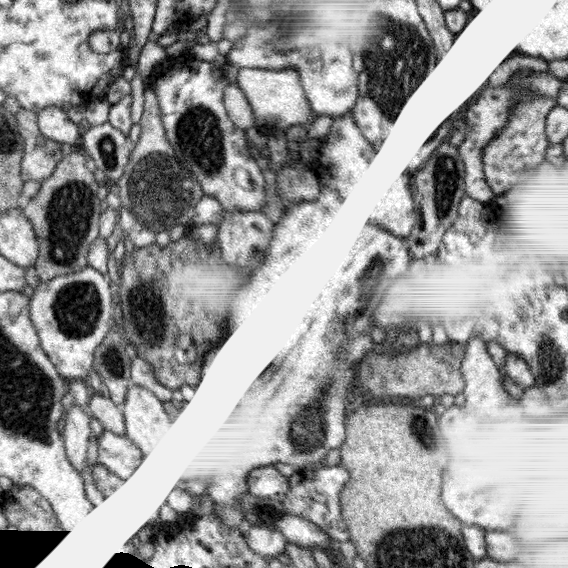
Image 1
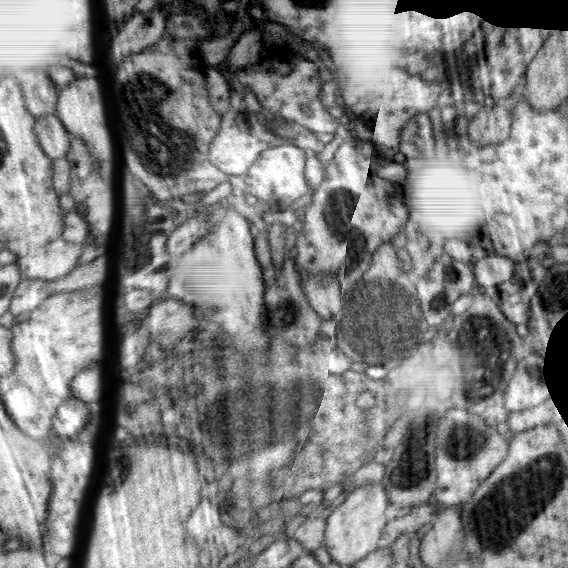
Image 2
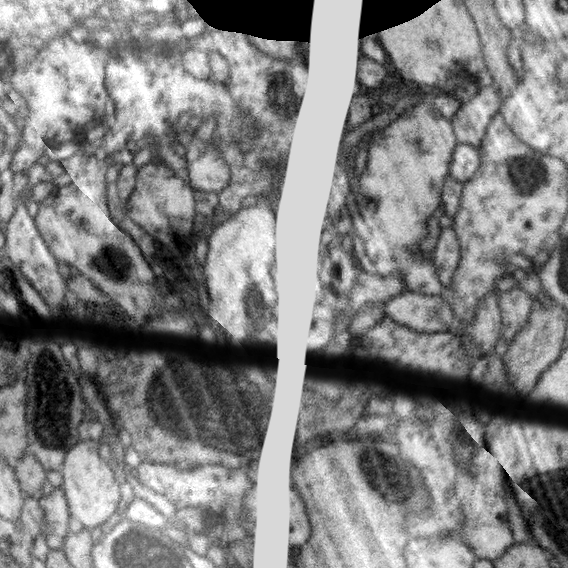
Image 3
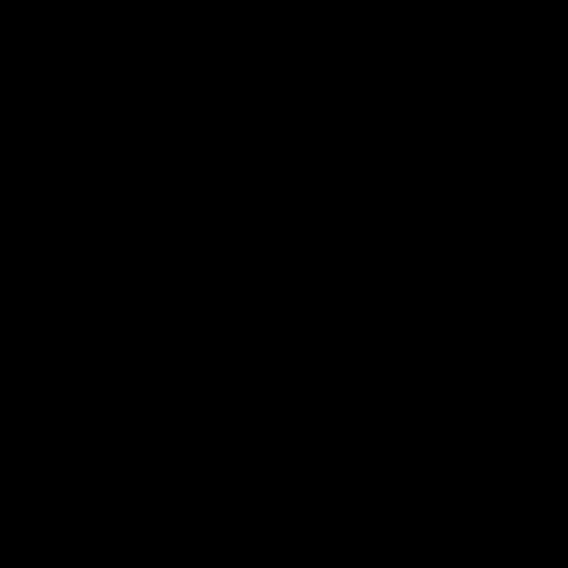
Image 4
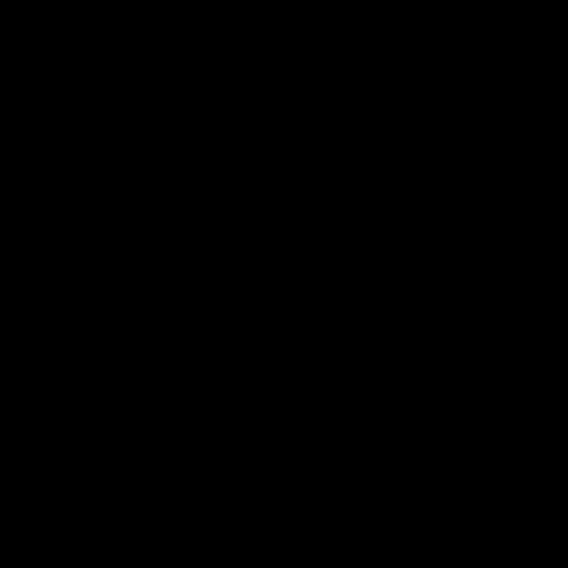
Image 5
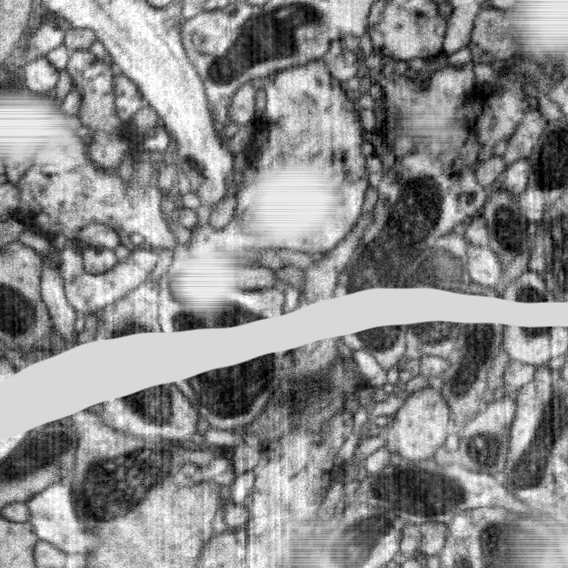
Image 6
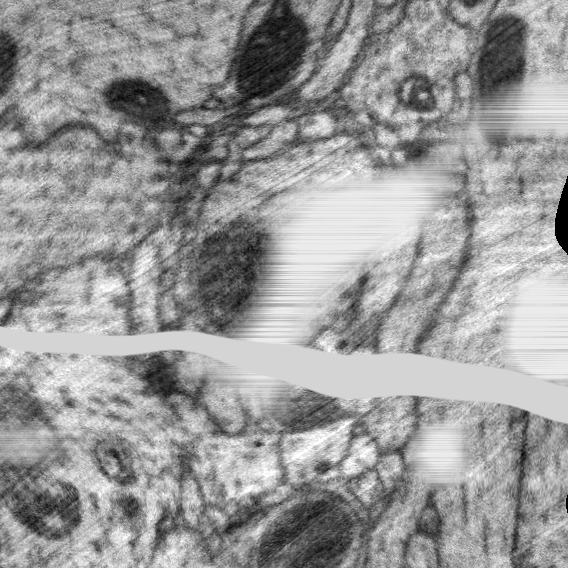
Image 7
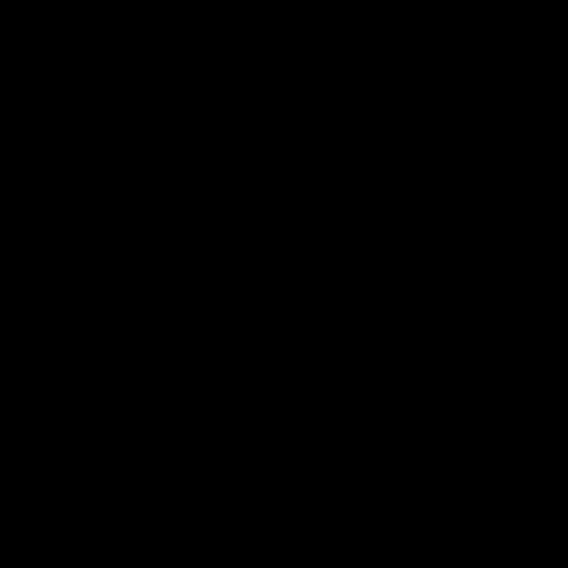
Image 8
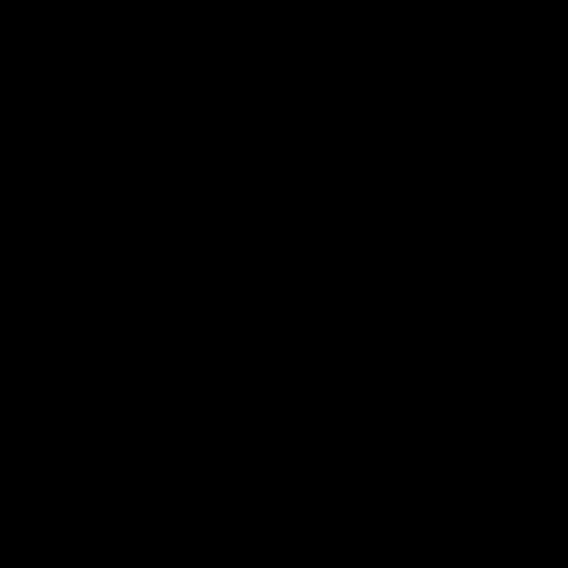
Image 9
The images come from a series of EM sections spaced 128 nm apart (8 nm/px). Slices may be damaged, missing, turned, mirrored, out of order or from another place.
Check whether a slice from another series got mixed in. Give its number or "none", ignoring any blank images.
7

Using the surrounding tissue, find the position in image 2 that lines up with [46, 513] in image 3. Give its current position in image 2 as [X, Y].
[401, 542]

